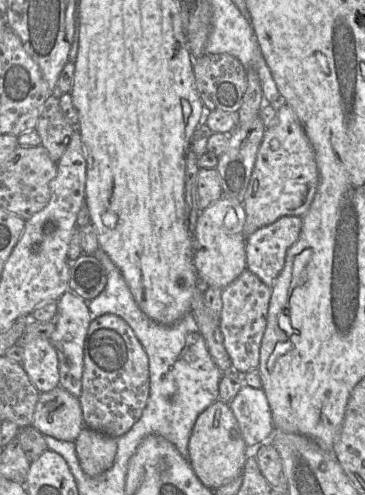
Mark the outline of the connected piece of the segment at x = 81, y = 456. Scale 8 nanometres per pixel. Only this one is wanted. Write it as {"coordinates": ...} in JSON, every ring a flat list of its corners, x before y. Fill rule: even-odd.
{"coordinates":[[84,427,75,440,76,453,83,471,96,477,114,463,117,452,117,438]]}

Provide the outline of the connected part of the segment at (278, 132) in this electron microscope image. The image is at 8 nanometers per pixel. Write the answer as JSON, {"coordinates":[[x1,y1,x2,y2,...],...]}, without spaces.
{"coordinates":[[282,100,280,101,279,105,278,104,271,104,271,105,277,105,277,117,276,117,275,121,272,123,272,125,270,125,265,130,264,137,263,137,262,142,260,144,259,150,257,152,255,165,253,168,253,171,252,171,244,198,243,198,243,201,242,201,242,204,243,204,245,212,246,212,246,222,245,222,245,226,244,226,245,239,250,234,252,234,256,230,258,230,259,228,275,222,280,217,283,217,283,216,303,217,306,214,306,212,308,211,308,209,314,199,314,196,315,196,315,193,317,190,317,186,318,186,318,182,319,182,319,172,318,172,313,148,312,148,309,140,307,139,299,121,298,121,296,114,291,109,291,107,289,105,287,105,286,103,283,103]]}

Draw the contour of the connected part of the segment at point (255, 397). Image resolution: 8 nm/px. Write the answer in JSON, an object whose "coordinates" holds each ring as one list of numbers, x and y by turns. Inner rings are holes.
{"coordinates":[[243,384,229,406,247,447,269,442,274,425,264,391]]}

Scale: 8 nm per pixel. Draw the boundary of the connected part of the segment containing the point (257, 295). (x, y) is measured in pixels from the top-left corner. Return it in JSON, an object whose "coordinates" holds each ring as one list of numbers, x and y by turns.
{"coordinates":[[248,269,222,289,220,331,231,367,240,374,245,374,259,366,260,345,266,329,270,298,271,287,265,285]]}

